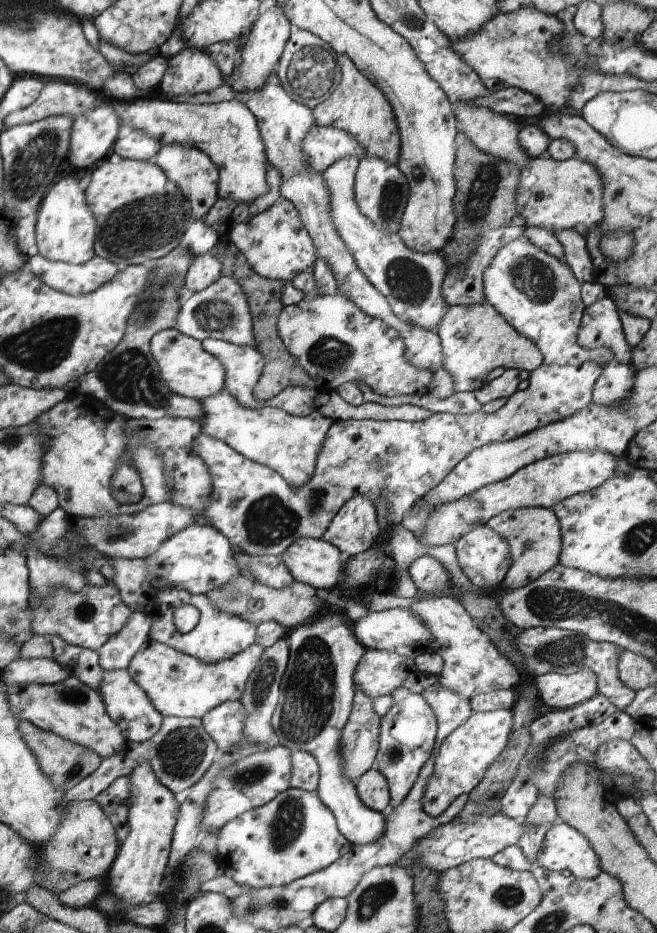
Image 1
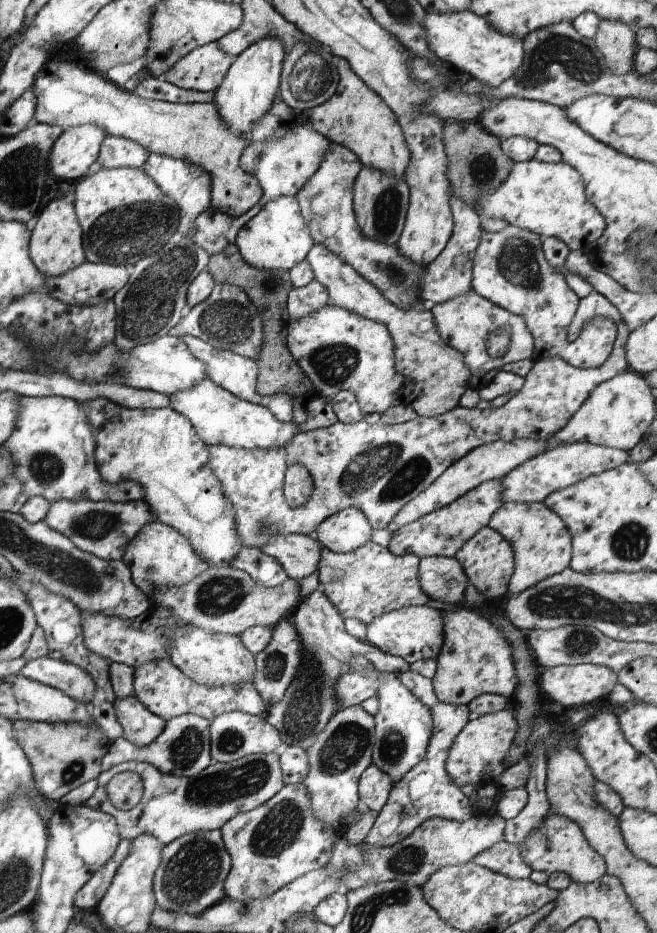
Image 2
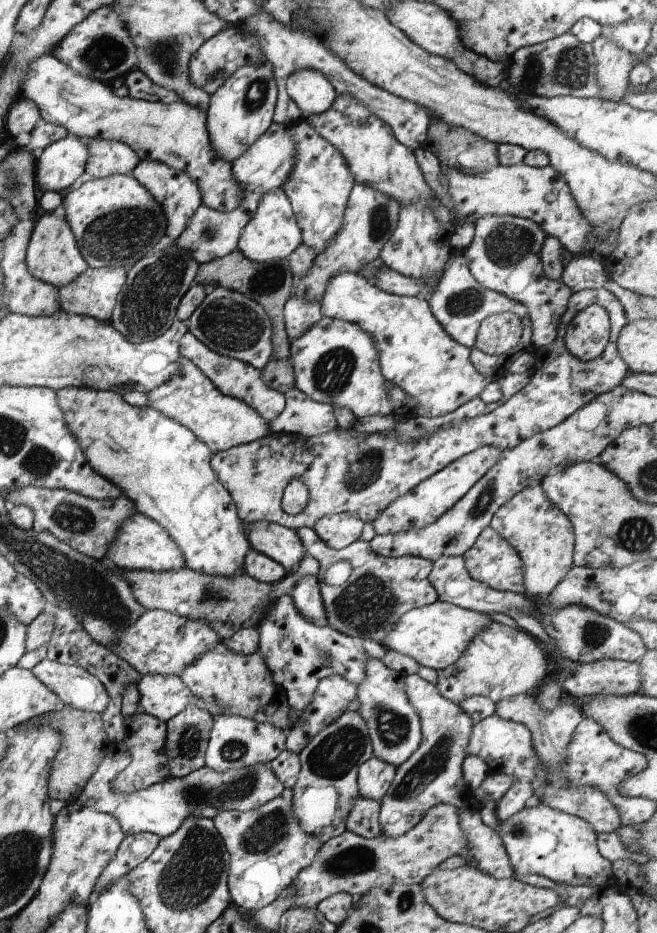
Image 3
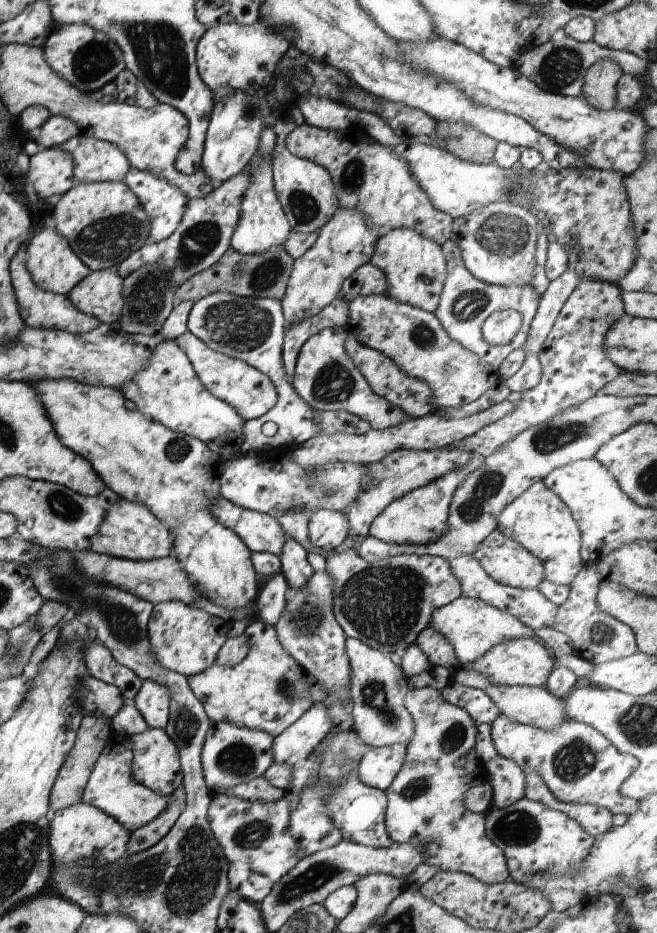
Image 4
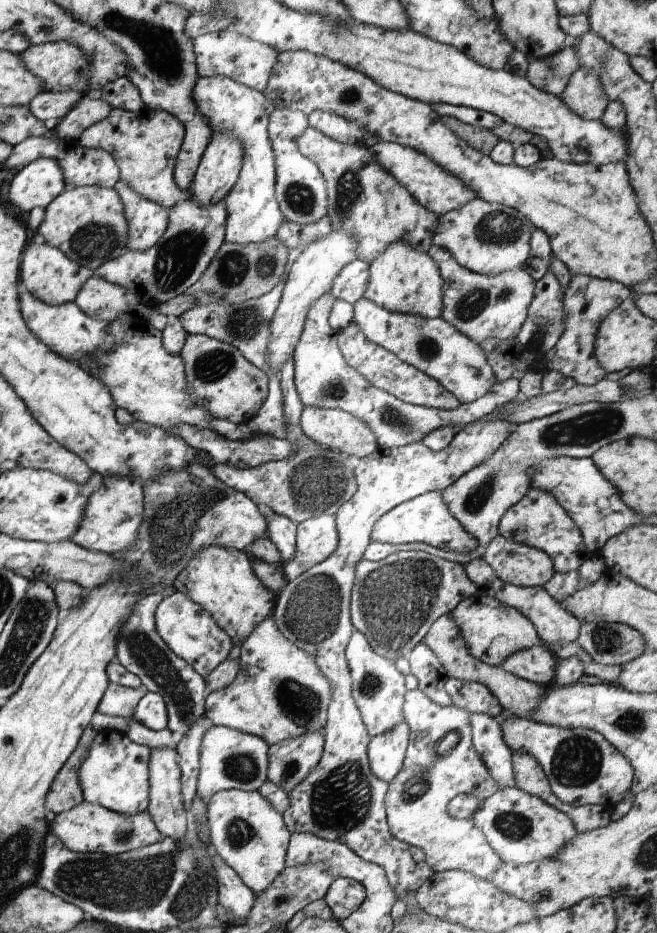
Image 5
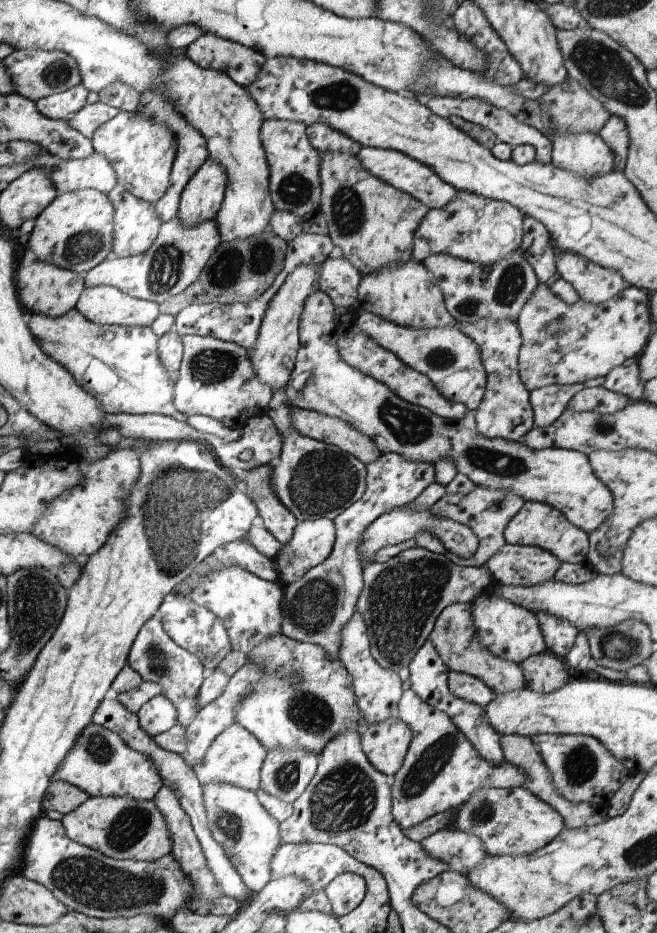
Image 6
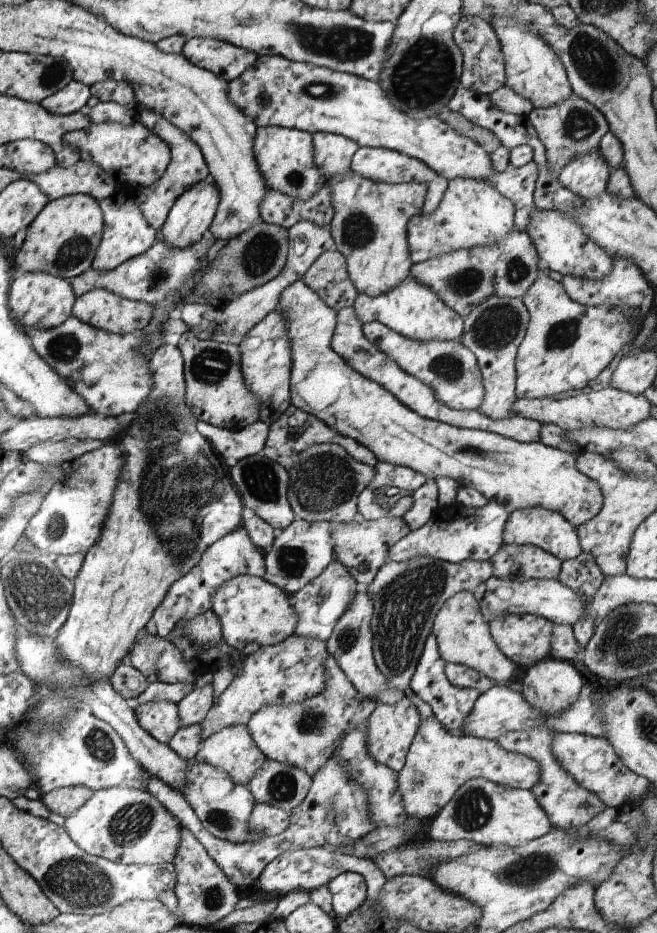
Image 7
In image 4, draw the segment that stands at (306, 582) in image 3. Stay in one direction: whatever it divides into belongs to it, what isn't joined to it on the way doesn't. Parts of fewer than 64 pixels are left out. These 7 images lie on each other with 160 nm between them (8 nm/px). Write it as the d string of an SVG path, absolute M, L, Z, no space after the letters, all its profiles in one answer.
M285 536L279 557L280 572L287 578L290 587L301 587L312 575L314 570L307 559L307 550L294 538Z

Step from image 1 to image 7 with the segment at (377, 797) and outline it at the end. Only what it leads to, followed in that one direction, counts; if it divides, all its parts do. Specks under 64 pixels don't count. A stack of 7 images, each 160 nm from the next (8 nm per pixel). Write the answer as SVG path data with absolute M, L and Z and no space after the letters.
M406 696L394 704L377 703L368 722L367 747L369 755L377 763L399 772L405 765L408 749L420 726L418 709Z

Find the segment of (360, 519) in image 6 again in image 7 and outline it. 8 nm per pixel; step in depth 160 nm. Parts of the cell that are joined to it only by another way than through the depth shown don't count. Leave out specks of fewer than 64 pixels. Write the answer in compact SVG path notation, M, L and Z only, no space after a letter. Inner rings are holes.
M378 461L370 487L375 489L387 484L394 491L405 486L410 489L410 492L414 492L427 481L427 478L411 468ZM336 558L312 579L302 590L292 596L293 609L297 612L297 625L294 634L302 637L314 637L326 642L336 626L336 621L345 613L359 589L357 580Z

